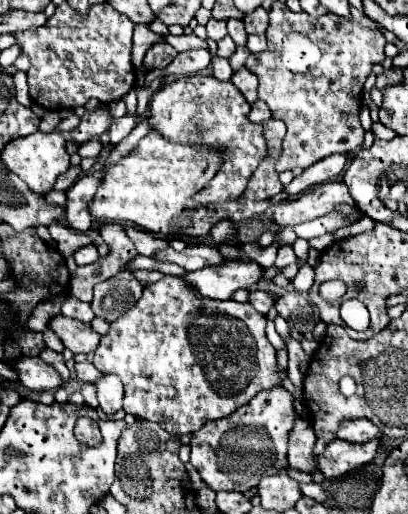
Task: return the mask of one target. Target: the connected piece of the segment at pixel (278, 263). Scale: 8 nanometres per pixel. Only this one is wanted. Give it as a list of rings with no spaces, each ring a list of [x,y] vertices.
[[[286,245],[286,247],[282,247],[282,249],[278,251],[278,257],[276,257],[276,261],[274,261],[274,267],[276,267],[276,269],[284,269],[286,265],[290,265],[290,263],[294,263],[294,261],[296,261],[294,249],[292,249],[290,245]]]

